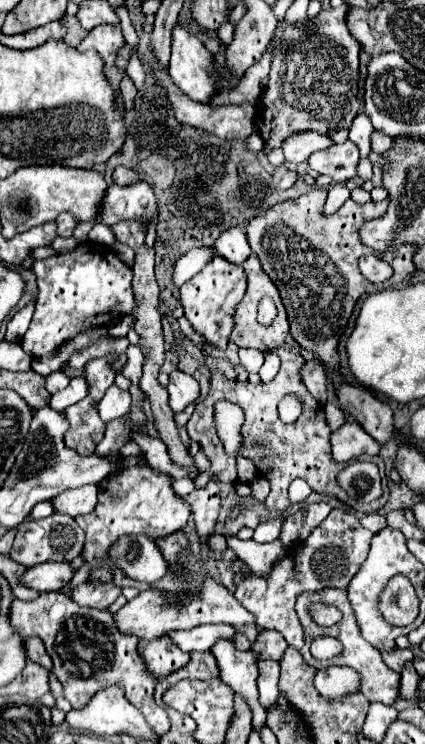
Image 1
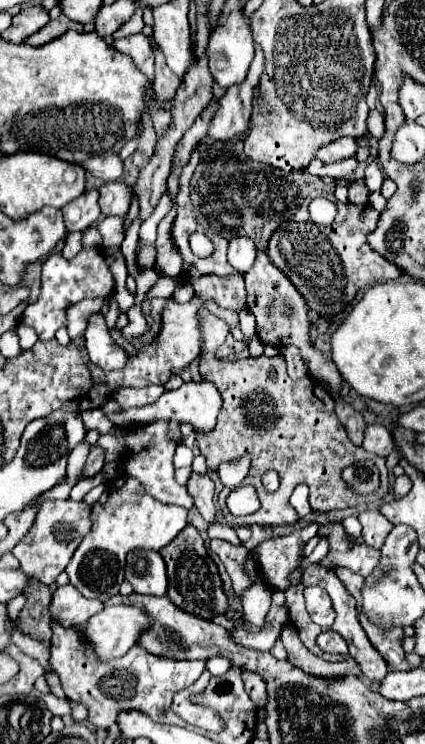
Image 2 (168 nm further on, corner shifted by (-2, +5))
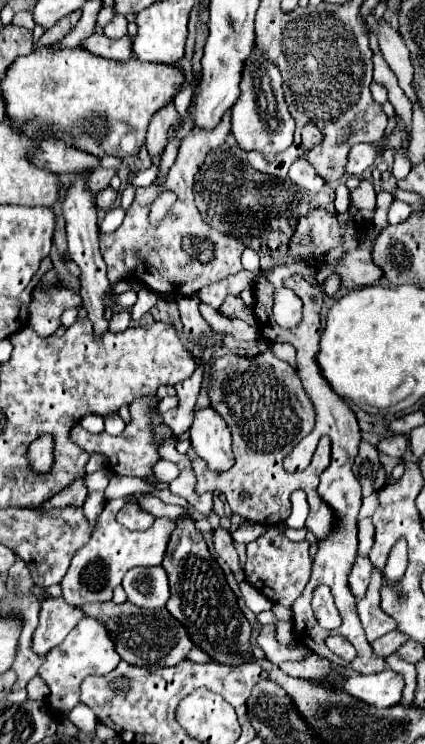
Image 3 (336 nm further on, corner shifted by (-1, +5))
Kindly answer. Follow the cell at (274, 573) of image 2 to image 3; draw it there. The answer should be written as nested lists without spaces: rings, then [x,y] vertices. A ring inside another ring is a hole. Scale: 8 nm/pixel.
[[[268,529],[262,537],[248,543],[248,561],[244,565],[244,575],[248,583],[264,597],[268,597],[272,603],[290,607],[294,599],[302,595],[310,579],[312,559],[308,555],[308,547],[310,543],[306,539],[300,543],[294,543],[294,541],[288,541],[284,535],[280,535],[276,529]]]

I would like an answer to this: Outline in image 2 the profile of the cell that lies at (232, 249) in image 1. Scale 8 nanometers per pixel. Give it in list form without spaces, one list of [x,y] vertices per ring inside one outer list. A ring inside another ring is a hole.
[[[237,237],[229,243],[229,263],[239,271],[247,273],[255,263],[255,243],[249,237]]]

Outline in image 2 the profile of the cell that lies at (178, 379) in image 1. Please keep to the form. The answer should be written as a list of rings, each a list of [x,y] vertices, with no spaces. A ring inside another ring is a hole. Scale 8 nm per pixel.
[[[191,381],[183,383],[175,391],[165,391],[155,403],[139,407],[139,409],[121,409],[119,413],[105,413],[107,419],[111,419],[115,425],[131,427],[131,425],[145,425],[153,419],[171,419],[177,423],[189,423],[195,433],[209,433],[217,425],[217,415],[221,409],[221,395],[209,381]]]

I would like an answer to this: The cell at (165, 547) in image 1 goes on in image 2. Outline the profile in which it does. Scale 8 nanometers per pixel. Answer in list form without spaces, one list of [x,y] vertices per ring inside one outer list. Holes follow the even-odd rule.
[[[187,525],[167,547],[163,547],[161,557],[167,565],[169,575],[169,599],[183,611],[193,613],[205,621],[211,621],[215,615],[225,615],[229,611],[229,601],[223,591],[223,581],[219,577],[217,565],[209,557],[205,543],[199,535],[199,531],[193,525]]]

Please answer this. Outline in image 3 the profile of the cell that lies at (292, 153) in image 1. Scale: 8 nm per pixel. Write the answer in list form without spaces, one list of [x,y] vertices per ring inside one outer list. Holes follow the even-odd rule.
[[[358,143],[350,149],[348,153],[348,161],[346,161],[346,173],[348,175],[360,175],[362,171],[366,171],[374,159],[378,155],[378,149],[374,149],[370,143]]]

